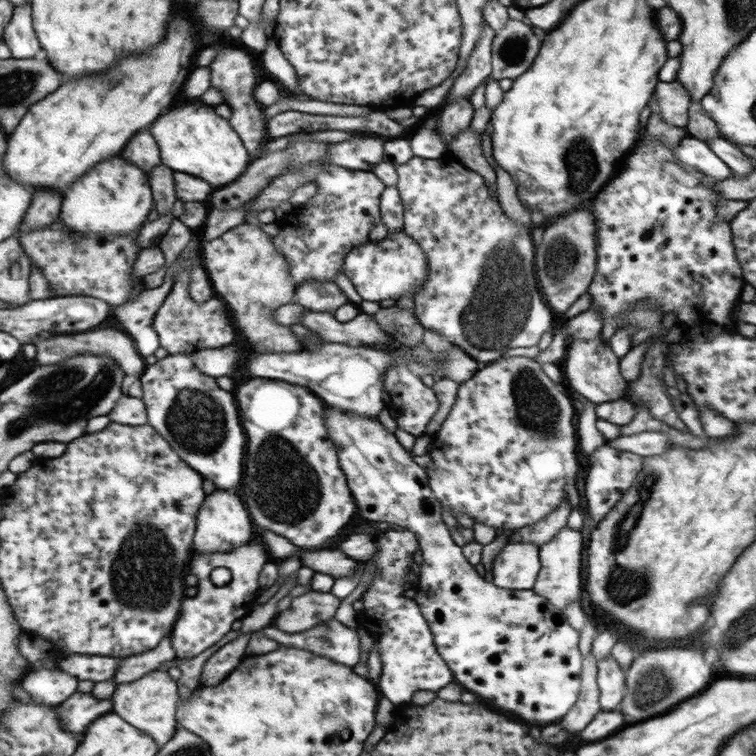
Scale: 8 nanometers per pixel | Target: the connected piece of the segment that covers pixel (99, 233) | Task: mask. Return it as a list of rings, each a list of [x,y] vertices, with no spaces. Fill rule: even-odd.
[[[122,156],[102,162],[96,166],[96,170],[92,170],[92,174],[84,176],[80,182],[76,182],[76,186],[72,186],[64,200],[60,219],[69,226],[70,231],[88,237],[106,237],[107,234],[128,237],[139,233],[149,222],[156,204],[150,178],[144,172],[146,171],[130,164]]]

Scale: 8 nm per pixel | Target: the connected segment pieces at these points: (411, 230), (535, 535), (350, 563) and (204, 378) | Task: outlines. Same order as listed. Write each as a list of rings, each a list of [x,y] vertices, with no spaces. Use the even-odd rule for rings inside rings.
[[[413,157],[408,163],[396,165],[395,168],[397,171],[397,189],[400,198],[403,199],[403,205],[406,207],[406,212],[403,213],[403,230],[424,249],[424,253],[427,254],[428,266],[431,269],[422,290],[414,296],[415,314],[418,322],[426,330],[434,330],[434,332],[446,336],[451,344],[460,346],[468,355],[482,364],[498,361],[510,348],[526,348],[526,346],[538,344],[540,338],[546,334],[544,330],[548,330],[552,326],[552,312],[546,306],[546,302],[542,300],[537,276],[534,276],[534,244],[532,244],[528,230],[519,226],[520,224],[512,222],[506,216],[506,212],[500,206],[497,190],[490,190],[482,175],[470,168],[464,168],[460,164],[446,164],[444,160],[426,160]]]
[[[564,500],[554,513],[549,514],[542,521],[536,522],[530,526],[524,526],[523,529],[516,530],[508,538],[511,542],[526,542],[526,544],[536,544],[540,547],[546,542],[550,542],[556,533],[560,532],[564,526],[567,526],[568,516],[571,513],[572,506],[569,500]]]
[[[322,550],[322,552],[304,552],[301,554],[304,566],[316,570],[316,572],[326,572],[334,574],[336,578],[348,578],[348,574],[355,574],[356,562],[344,556],[342,552],[334,550]]]
[[[169,354],[157,363],[149,365],[142,377],[142,386],[143,399],[149,408],[149,423],[172,443],[179,451],[180,458],[187,462],[188,466],[199,471],[204,479],[212,480],[217,490],[238,488],[242,480],[242,458],[246,438],[238,420],[238,410],[232,394],[218,388],[212,376],[200,372],[192,354]]]

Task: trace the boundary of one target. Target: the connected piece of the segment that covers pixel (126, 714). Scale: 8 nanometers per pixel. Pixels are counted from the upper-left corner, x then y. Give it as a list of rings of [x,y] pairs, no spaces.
[[[154,671],[134,682],[120,684],[113,696],[116,707],[114,711],[120,714],[130,724],[134,724],[150,734],[160,748],[164,748],[178,732],[178,710],[180,707],[179,681],[174,680],[168,671]]]

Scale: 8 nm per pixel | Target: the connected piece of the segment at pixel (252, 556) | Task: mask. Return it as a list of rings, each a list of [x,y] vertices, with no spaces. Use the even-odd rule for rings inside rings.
[[[250,540],[244,544],[242,548],[236,548],[230,554],[202,554],[196,552],[195,557],[192,558],[190,566],[192,566],[192,574],[198,576],[198,596],[196,598],[188,598],[184,600],[184,614],[180,614],[180,620],[176,624],[172,638],[174,640],[174,647],[178,651],[178,657],[181,659],[191,659],[198,654],[203,653],[204,650],[215,645],[218,640],[222,640],[222,636],[226,632],[230,632],[230,626],[234,620],[240,620],[242,616],[246,616],[244,612],[252,610],[252,602],[256,598],[258,592],[258,576],[260,570],[264,568],[266,560],[272,558],[268,554],[268,547],[263,540]],[[214,568],[228,568],[232,572],[232,580],[224,586],[214,586],[210,580],[210,572]]]

